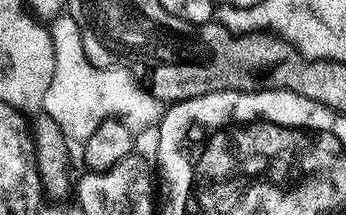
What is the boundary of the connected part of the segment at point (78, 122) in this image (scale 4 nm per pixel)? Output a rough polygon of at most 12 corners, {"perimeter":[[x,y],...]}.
{"perimeter":[[74,20],[51,28],[55,73],[42,109],[68,141],[103,120],[160,119],[123,68],[97,68]]}

